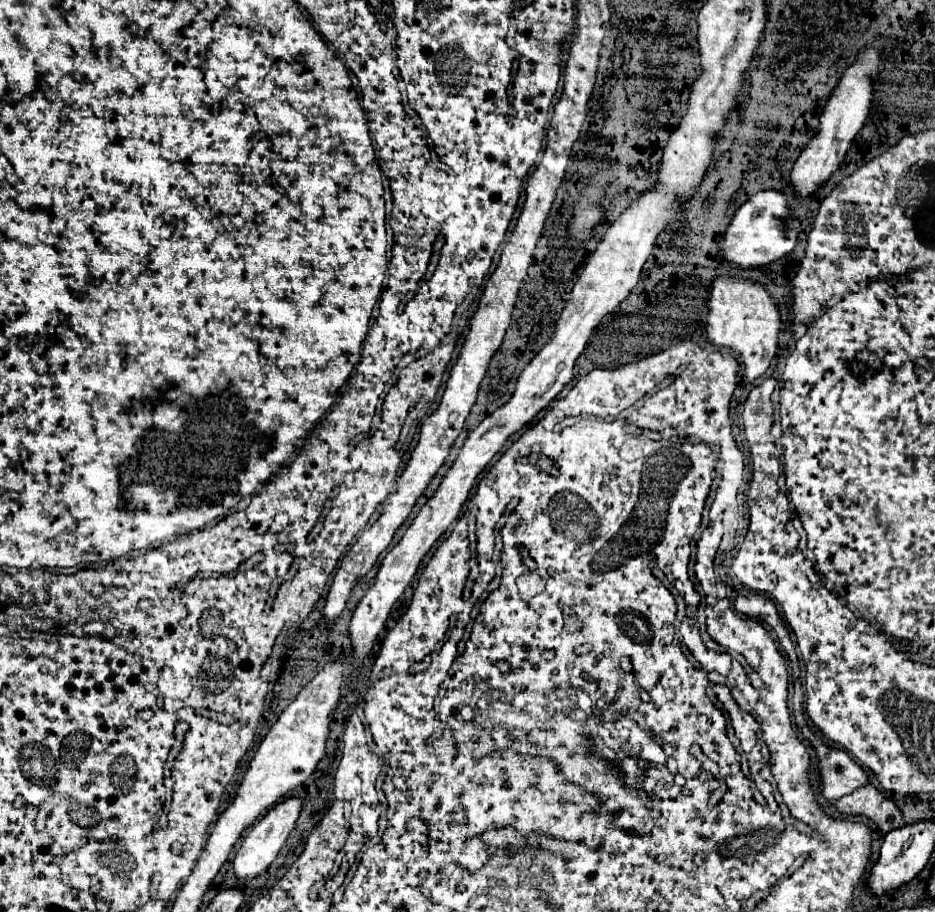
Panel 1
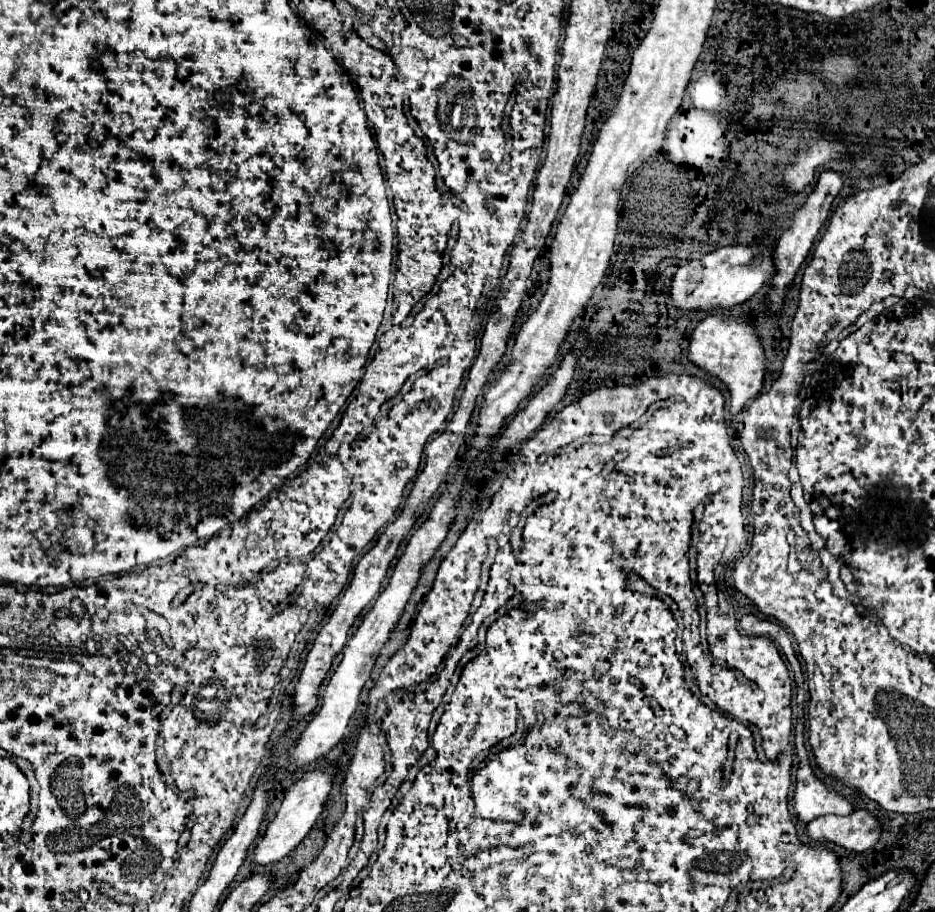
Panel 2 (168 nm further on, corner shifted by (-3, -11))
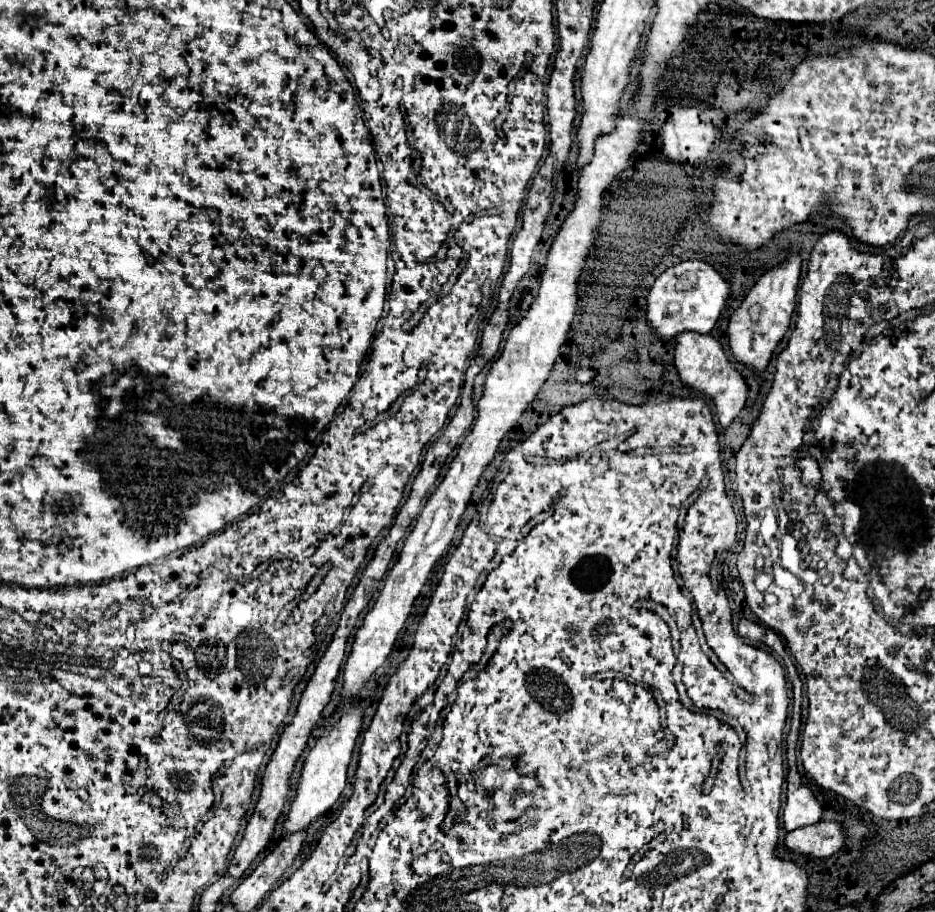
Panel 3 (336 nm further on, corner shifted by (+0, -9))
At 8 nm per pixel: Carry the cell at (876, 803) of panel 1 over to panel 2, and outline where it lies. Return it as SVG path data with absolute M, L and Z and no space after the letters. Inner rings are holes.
M859 808L849 816L821 816L807 824L811 840L829 840L853 852L873 848L881 838L881 822L867 808Z

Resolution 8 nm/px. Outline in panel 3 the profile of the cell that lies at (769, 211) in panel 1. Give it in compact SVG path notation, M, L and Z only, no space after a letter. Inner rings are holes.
M684 260L680 264L674 264L656 278L646 298L648 330L662 342L672 340L676 334L686 330L708 334L714 328L728 296L730 296L730 284L710 264L702 260Z

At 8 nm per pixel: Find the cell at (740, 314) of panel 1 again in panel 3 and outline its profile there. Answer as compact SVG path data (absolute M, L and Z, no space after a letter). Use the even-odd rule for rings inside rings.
M682 332L682 336L676 336L674 366L676 366L680 382L684 386L708 396L714 402L722 428L728 428L732 424L732 420L738 418L740 410L746 404L748 386L746 386L744 378L738 374L738 370L728 362L726 354L722 352L720 342L714 336L710 336L710 334L698 336L696 332Z

